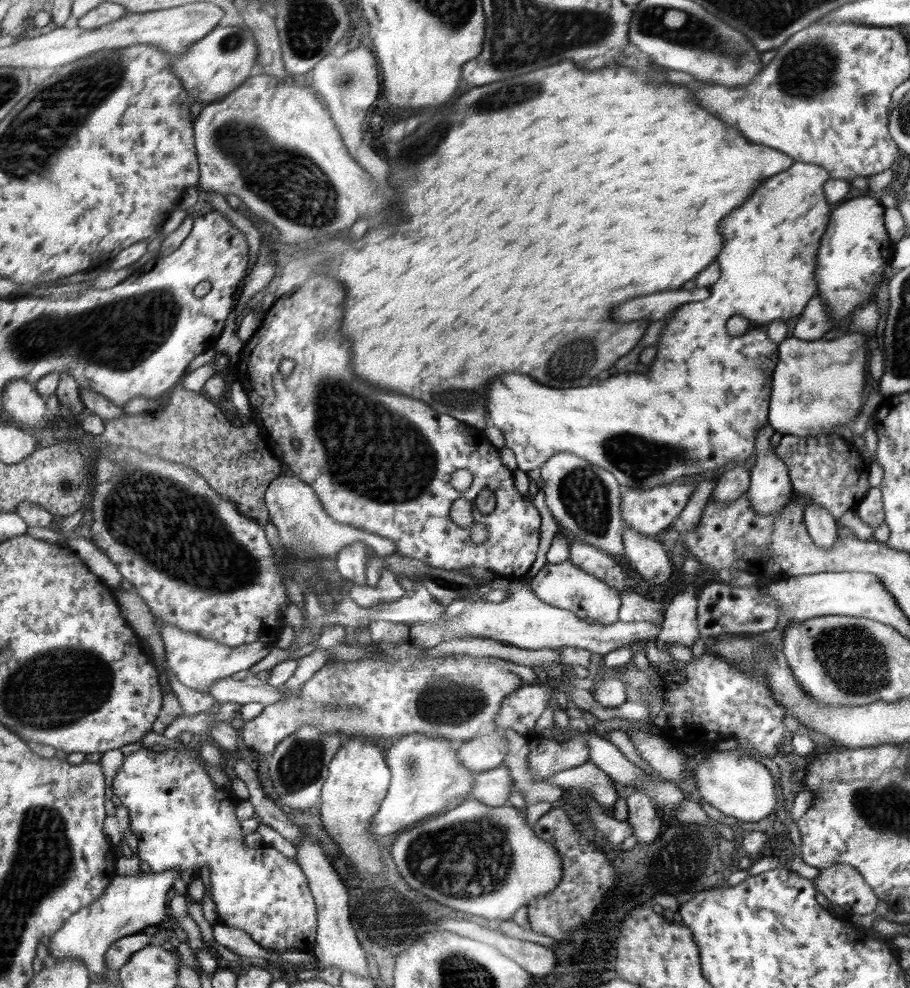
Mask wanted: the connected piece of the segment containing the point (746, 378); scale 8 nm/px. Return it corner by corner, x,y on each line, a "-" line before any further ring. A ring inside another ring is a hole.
796,162
790,165
788,170
770,176
766,180
766,184
760,184
760,188
756,188
754,196
742,204
736,212
728,214
722,222
722,232
726,238
726,244
718,256
718,264
720,264
720,278
711,286
709,297
706,300
696,301
693,303
684,303
682,306
674,309
670,316
666,317
666,328
662,330
660,342
658,342
656,359
649,365
649,372
642,374
634,372
626,374
614,372
610,378
604,382
596,381
593,385
586,387
558,387
548,388
542,386
538,382
534,382
530,376
524,374
516,374
516,372
508,372
502,376
494,376
488,384
488,415
487,420
495,428
500,430
502,436
506,440
506,448
514,452
517,468
523,472
541,468
541,466
558,452
568,452
578,455
582,460
590,462
590,464
598,465
616,477
620,485
628,486
632,490
649,490
655,486
668,485
672,482
677,482
682,476
690,474
701,474
702,471
712,468
719,469
728,461
736,461
738,464
743,464
745,460
752,456
754,445
756,445
755,436
759,432
759,428
764,428
767,424
767,415
769,410
769,400
772,391
772,376
775,372
775,367
779,360
778,344
772,342
768,338
767,331
762,330
756,325
768,325
773,320
788,320
793,316
799,315
808,300
812,296
818,294
818,286
816,286
816,255
818,255
818,247
820,247
820,239
826,231
828,218
832,210
828,208
828,202
824,198
824,183
830,179
828,172
824,168
820,168
818,164
808,164
804,162
-
729,316
743,316
748,319
750,325
748,330
742,336
730,336
727,332
726,323

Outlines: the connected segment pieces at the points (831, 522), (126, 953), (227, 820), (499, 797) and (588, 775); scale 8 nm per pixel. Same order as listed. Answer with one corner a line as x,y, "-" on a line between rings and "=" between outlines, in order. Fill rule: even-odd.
818,504
806,505
804,522
814,544
828,549
836,541
837,528
835,518
=
168,914
167,920
154,927
153,930
123,936
114,941
112,946
108,947
108,951
104,953
105,968
110,968
110,970
122,968
132,953
146,947
152,940
160,940
164,936
163,930
171,928
173,922
176,922
176,919
=
187,747
186,750
182,751
178,749
166,749
162,752
142,748
142,750
138,750
138,752
132,752
132,754
124,756
124,762
122,762
120,770
118,770
116,776
114,776
112,791
115,800
126,806
128,813
130,813
130,828
133,836
136,836
138,840
136,857
144,860
144,862
150,866
151,872
165,872
172,868
179,870
179,872
199,869
199,872
205,875
206,880
210,882
211,894
218,909
218,922
224,926
230,926
230,928
234,927
248,932
252,940
256,941
258,945
262,945
264,949
270,949
270,951
276,951
276,953
282,953
282,951
288,951
288,949
300,949
302,951
313,952
312,947
316,946
316,925
318,925
316,924
316,906
304,872
296,862
286,858
286,856
283,856
278,850
270,846
262,845
259,848
252,848
251,850
246,848
244,837
241,836
242,832
240,832
240,821
238,821
236,816
236,807
240,799
230,788
224,790
218,788
210,778
207,770
203,767
203,762
204,760
200,758
198,748
=
500,765
486,769
486,771
473,773
472,796
489,807
499,807
506,804
510,792
514,789
514,779
510,776
508,768
=
586,761
575,769
556,772
550,782
567,786
578,784
580,788
590,790
591,797
606,808
612,808
619,798
614,781
592,761

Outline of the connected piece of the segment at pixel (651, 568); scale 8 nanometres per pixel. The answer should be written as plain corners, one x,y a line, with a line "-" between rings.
625,525
623,528
625,558
642,576
642,580
656,586
670,580
672,564
664,546
654,537
644,536
636,530
628,530

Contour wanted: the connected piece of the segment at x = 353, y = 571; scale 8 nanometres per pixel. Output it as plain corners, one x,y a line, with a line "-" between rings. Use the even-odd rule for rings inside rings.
354,542
340,549
336,555
336,568
340,576
355,585
366,585
366,561
368,546
364,542

